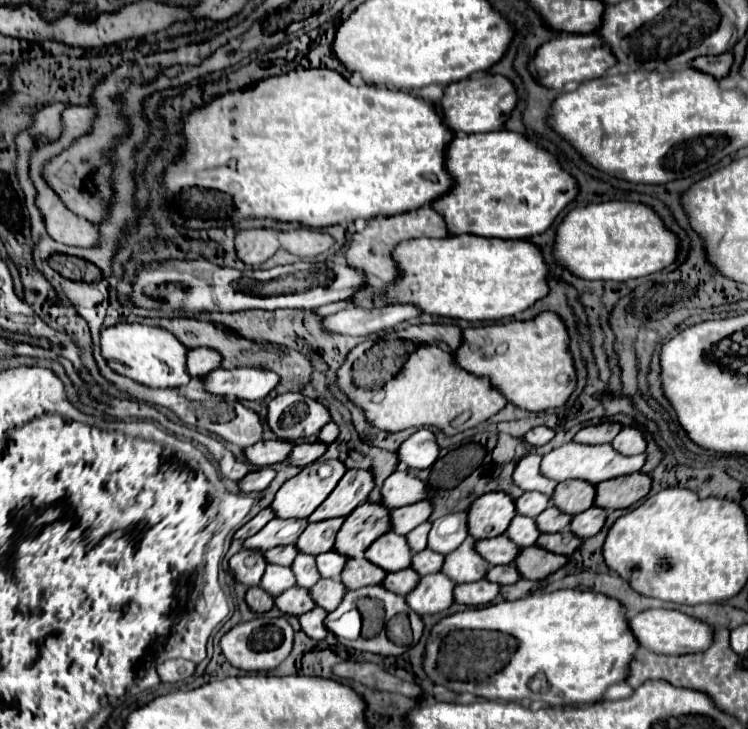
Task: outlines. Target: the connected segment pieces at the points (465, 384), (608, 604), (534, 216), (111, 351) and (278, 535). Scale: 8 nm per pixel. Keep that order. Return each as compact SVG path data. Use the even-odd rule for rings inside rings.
M454 327L446 329L446 331L452 333L448 339L442 339L442 341L434 343L432 347L418 349L418 351L414 351L416 345L412 341L400 341L400 339L388 341L382 337L376 339L374 343L366 341L362 345L354 347L350 351L350 355L346 357L346 363L342 363L338 369L337 385L343 393L348 395L348 399L354 405L358 405L362 409L366 421L380 431L394 433L394 431L422 425L422 427L436 427L446 435L456 435L460 431L476 427L476 425L484 423L488 417L492 417L494 413L498 413L506 405L506 401L504 401L504 397L500 397L500 393L496 393L496 389L492 389L492 385L488 385L488 381L472 377L470 373L464 373L460 367L456 367L452 353L460 345L460 331L456 331ZM364 357L374 359L374 373L390 373L388 381L380 389L378 387L358 389L354 385L349 389L354 363ZM378 391L382 391L382 399L378 403L374 403L372 397ZM466 411L470 413L470 417L462 425L452 427L452 421Z
M560 589L544 595L532 595L532 597L522 597L516 601L500 601L494 605L478 607L478 609L466 609L458 611L454 615L448 615L440 619L426 641L426 653L422 657L422 667L428 679L434 685L442 685L454 693L472 693L476 697L488 699L488 701L542 701L546 707L560 707L560 705L578 705L578 703L594 703L600 699L600 695L614 683L620 683L628 675L628 663L630 657L636 653L638 643L632 637L632 631L628 629L628 621L622 615L622 605L616 599L610 599L602 593L594 591L572 591L572 589Z
M494 131L482 135L460 133L448 143L444 167L452 177L452 187L446 195L432 201L430 207L444 217L450 235L476 233L482 237L498 237L498 239L528 239L532 235L544 233L554 223L558 213L578 195L576 181L560 167L556 157L552 157L546 149L538 147L534 141L522 137L520 133L510 131Z
M120 323L100 333L100 347L102 347L102 357L106 359L108 367L114 373L124 375L140 385L152 389L174 389L174 387L184 387L190 381L184 369L184 357L188 351L184 349L184 345L180 345L180 341L176 341L172 333L160 327Z
M272 519L268 521L268 525L264 525L264 529L248 537L242 547L250 551L268 551L276 545L292 545L296 541L296 535L300 535L306 525L306 519Z

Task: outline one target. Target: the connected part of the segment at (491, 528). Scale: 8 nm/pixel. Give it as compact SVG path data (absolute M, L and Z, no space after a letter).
M484 493L468 507L468 535L474 539L498 537L516 515L512 497L506 493Z

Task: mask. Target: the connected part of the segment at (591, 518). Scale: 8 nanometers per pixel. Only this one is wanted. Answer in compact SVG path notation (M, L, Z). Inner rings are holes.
M590 507L590 509L586 509L586 511L582 511L582 513L578 513L578 515L572 517L570 531L576 537L580 537L580 539L594 537L602 529L606 513L608 513L606 509L594 509L594 507Z

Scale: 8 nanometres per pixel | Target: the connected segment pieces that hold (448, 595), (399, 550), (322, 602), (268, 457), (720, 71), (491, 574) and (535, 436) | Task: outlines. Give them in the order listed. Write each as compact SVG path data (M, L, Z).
M430 573L420 577L418 585L410 593L406 593L404 599L414 613L432 615L452 605L454 601L452 589L454 589L454 583L448 581L448 577L444 577L442 573Z
M384 533L380 535L364 553L364 557L382 567L384 571L392 573L392 571L400 571L400 569L406 569L408 567L408 561L410 561L410 549L408 549L408 543L404 541L402 535L396 535L396 533Z
M320 579L314 587L310 587L310 597L318 607L326 611L334 611L340 605L344 593L344 585L340 585L340 581L336 579Z
M258 441L252 447L244 449L244 457L246 463L254 465L254 467L268 467L274 463L282 463L284 457L288 457L286 453L290 451L292 443L288 441Z
M724 53L724 55L716 55L716 57L696 57L692 61L694 69L698 69L706 75L712 75L714 79L726 77L730 71L730 65L732 65L732 53Z
M500 565L500 567L490 567L486 573L486 579L498 585L512 585L520 579L520 575L516 573L514 565Z
M534 427L534 429L530 429L530 431L522 437L522 441L528 443L528 445L532 445L532 447L540 447L540 445L548 443L552 437L554 437L554 429Z

